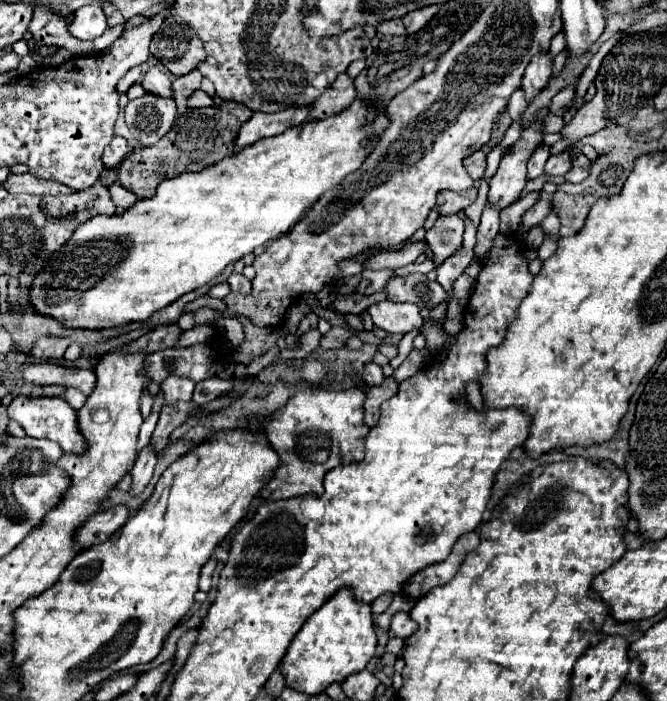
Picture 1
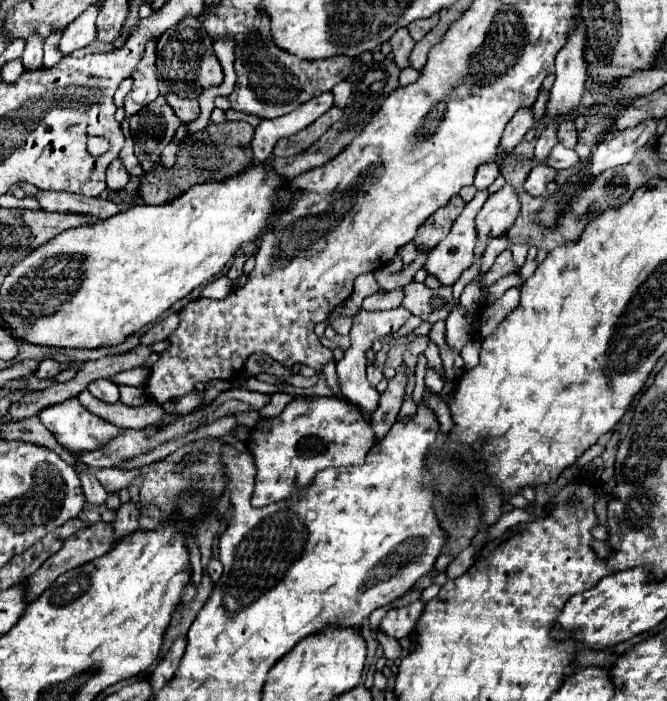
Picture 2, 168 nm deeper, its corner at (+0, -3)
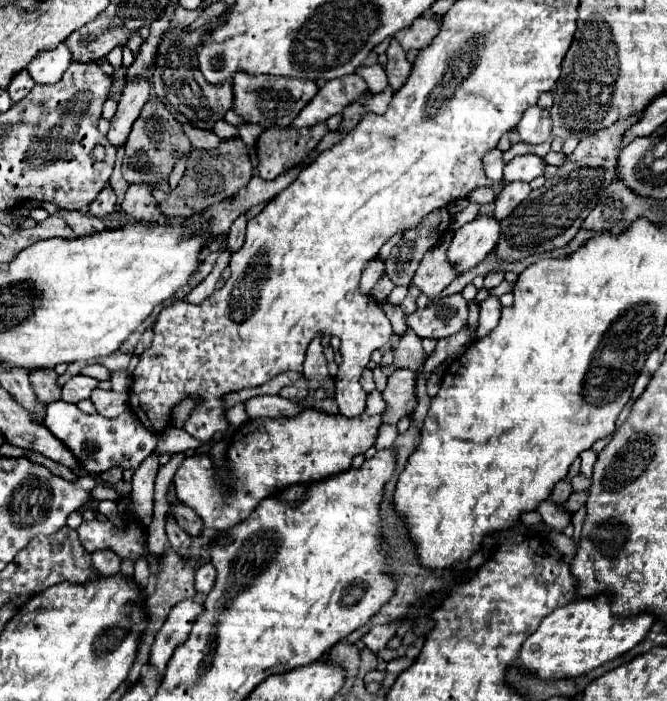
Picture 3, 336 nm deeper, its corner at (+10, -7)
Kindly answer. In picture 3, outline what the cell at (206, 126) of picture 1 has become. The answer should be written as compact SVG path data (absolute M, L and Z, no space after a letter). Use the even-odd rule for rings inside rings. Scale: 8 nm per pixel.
M240 138L222 140L222 144L212 152L196 148L186 160L186 174L182 182L178 184L176 190L172 190L168 200L160 204L160 210L166 218L172 218L172 220L202 214L208 206L218 204L226 198L234 198L234 194L238 194L238 190L246 186L250 178L252 178L252 164L248 158L248 148Z

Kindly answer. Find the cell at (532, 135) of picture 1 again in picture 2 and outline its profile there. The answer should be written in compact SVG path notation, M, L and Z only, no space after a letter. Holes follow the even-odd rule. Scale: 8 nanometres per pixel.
M504 184L502 190L490 194L480 214L476 216L476 232L482 240L508 232L516 216L520 214L520 200L512 184Z

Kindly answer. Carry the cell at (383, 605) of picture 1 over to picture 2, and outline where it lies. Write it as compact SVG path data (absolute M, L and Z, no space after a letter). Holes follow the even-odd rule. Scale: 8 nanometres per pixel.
M379 629L375 632L379 643L383 647L384 655L388 660L396 660L402 653L402 648L397 639L387 636Z

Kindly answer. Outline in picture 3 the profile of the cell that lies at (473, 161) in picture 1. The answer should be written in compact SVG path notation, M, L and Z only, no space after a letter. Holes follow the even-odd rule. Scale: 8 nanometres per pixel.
M484 186L484 188L476 188L470 192L468 196L470 202L478 202L478 204L488 204L488 202L494 202L496 200L496 194L492 192L492 188Z

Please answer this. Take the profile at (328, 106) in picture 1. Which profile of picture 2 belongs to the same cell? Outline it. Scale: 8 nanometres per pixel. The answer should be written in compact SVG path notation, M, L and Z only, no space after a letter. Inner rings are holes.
M332 106L326 114L322 114L316 122L312 122L308 128L278 140L278 144L274 146L274 156L296 156L302 150L306 150L310 144L314 144L334 122L338 122L344 114L344 108Z

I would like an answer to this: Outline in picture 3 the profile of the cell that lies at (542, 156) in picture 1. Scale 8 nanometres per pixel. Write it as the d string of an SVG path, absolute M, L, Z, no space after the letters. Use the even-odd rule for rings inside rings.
M532 106L526 110L522 120L516 126L516 132L520 138L524 138L524 144L540 144L550 136L552 122L550 122L550 112L542 110L538 106Z

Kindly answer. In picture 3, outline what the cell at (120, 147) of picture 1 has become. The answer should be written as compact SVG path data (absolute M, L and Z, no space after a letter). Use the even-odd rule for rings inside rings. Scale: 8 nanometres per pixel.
M106 186L106 188L98 194L98 198L90 204L90 214L94 214L96 218L104 218L104 216L112 214L114 210L116 210L116 196L114 196L112 188Z

